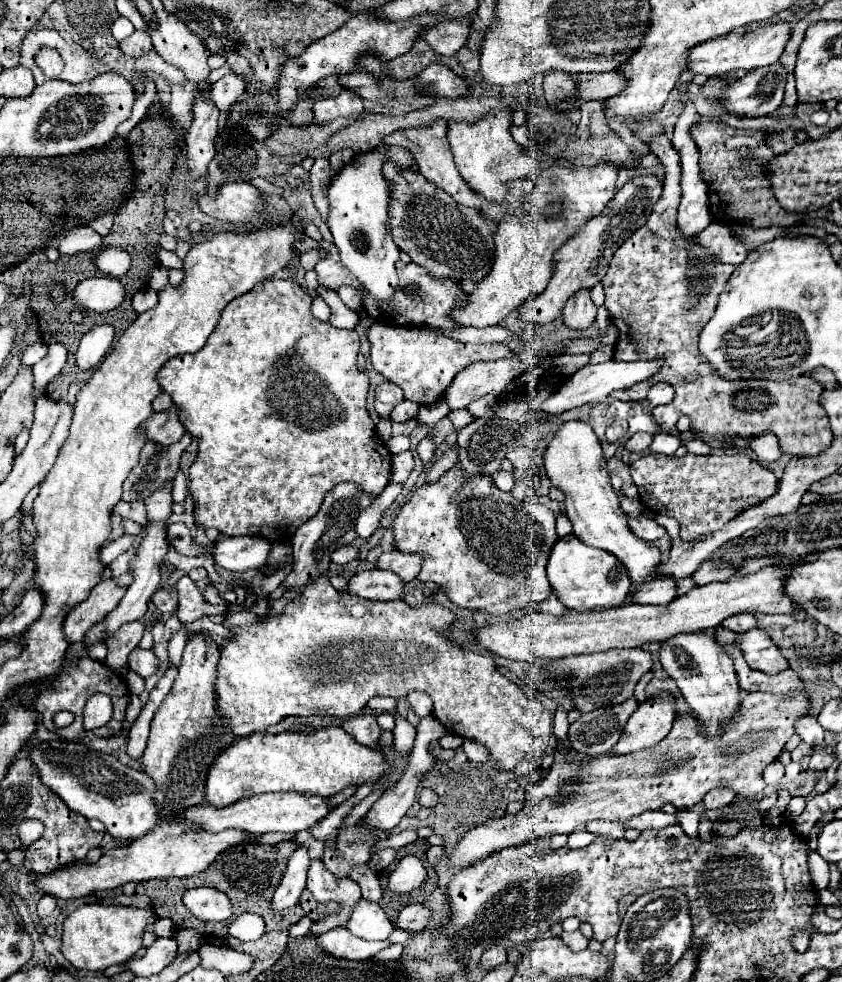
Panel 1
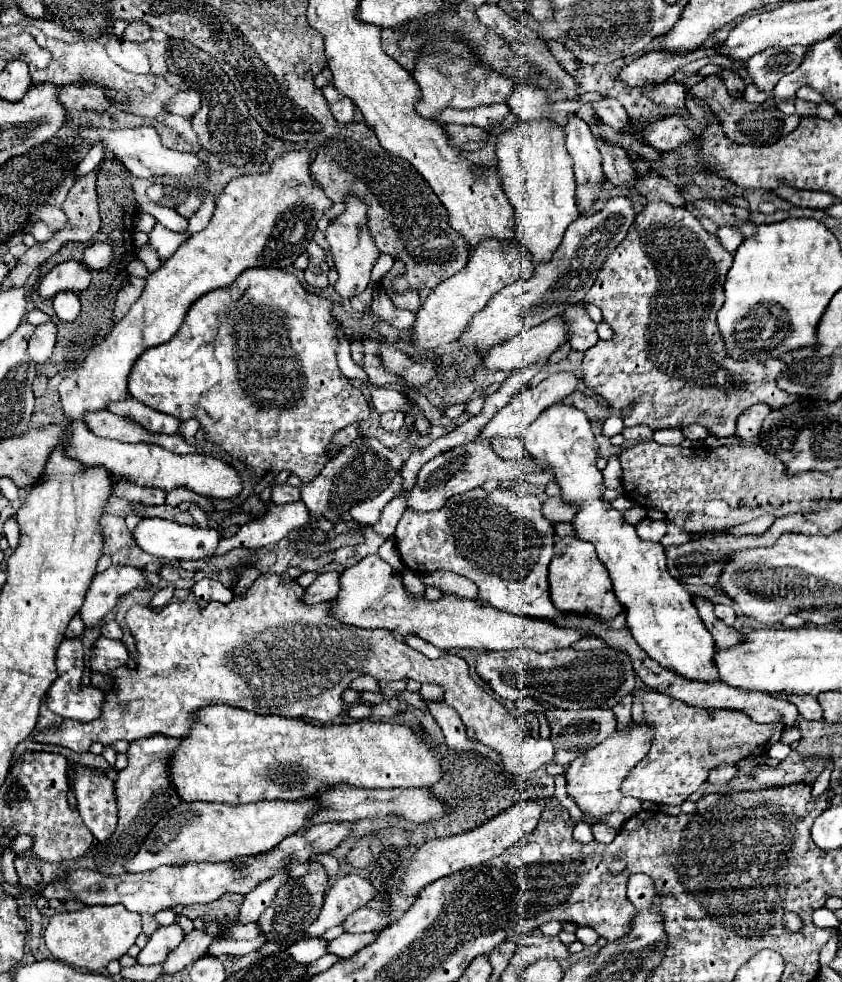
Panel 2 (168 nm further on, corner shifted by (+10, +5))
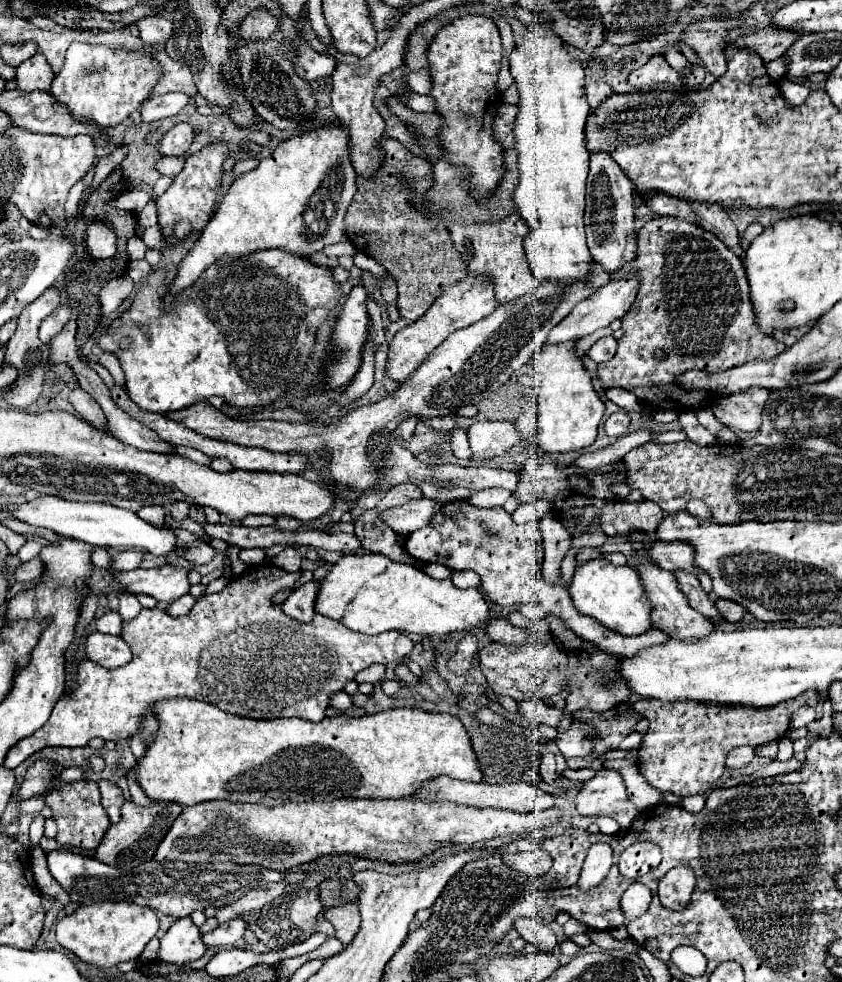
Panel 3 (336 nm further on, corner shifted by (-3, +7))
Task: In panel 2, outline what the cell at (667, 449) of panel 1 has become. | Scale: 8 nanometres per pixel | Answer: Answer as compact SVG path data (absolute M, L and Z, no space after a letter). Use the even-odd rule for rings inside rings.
M655 431L653 441L659 445L679 445L683 441L681 431Z

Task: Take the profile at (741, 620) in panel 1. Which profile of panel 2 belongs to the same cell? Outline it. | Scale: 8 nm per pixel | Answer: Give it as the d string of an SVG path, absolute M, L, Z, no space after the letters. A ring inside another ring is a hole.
M723 604L715 605L715 615L719 619L722 619L723 623L725 623L725 625L733 625L733 623L735 623L735 621L737 621L737 615L735 615L735 612Z

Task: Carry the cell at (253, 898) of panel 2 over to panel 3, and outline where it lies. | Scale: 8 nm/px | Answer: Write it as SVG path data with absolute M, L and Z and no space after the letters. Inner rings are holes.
M232 919L232 921L226 921L224 925L218 925L214 931L204 933L202 941L206 947L214 947L214 945L226 947L226 945L232 945L242 938L244 931L246 931L246 921Z

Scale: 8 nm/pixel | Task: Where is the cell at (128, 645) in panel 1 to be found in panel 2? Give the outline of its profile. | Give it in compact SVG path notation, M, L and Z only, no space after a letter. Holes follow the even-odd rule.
M107 621L101 625L101 635L107 637L107 639L117 639L121 641L123 639L123 629L119 627L117 621Z

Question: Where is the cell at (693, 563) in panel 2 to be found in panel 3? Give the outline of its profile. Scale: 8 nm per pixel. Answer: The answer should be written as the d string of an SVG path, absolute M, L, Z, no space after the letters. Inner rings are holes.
M656 541L652 547L650 547L650 551L648 551L648 555L650 555L650 561L654 563L654 565L658 565L660 569L668 569L668 571L672 571L672 569L690 569L690 573L694 573L698 579L700 579L700 585L702 585L702 589L706 591L706 593L710 593L712 591L712 581L710 581L710 577L706 577L702 571L698 571L696 569L696 565L694 565L694 551L690 549L690 545L686 545L686 543L680 543L680 541L674 541L674 543L664 543L664 541Z

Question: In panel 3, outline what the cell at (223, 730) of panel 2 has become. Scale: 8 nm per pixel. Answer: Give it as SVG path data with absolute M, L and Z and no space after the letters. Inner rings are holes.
M164 699L164 701L156 703L154 715L158 721L156 737L150 743L150 747L146 749L144 757L136 761L136 781L152 801L176 801L180 805L196 805L196 803L210 801L210 799L226 799L232 803L278 805L282 801L332 801L332 799L342 799L342 797L350 797L350 795L352 795L352 799L406 799L406 797L412 797L428 779L434 779L434 777L446 775L450 779L464 779L464 781L474 781L474 783L480 783L484 779L484 773L480 771L468 731L464 729L460 719L450 713L428 713L428 711L422 711L416 707L394 707L394 709L374 713L374 715L364 715L364 717L348 717L346 713L340 713L336 717L326 717L324 721L318 721L318 723L310 723L310 721L298 719L298 717L258 721L258 719L244 719L238 715L230 715L230 713L226 713L210 703L204 703L204 701Z

